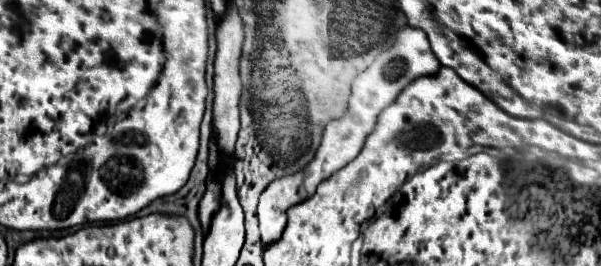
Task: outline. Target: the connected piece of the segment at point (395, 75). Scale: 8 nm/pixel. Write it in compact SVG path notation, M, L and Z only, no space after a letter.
M403 25L395 37L395 43L393 47L389 47L387 51L379 53L377 59L373 61L373 65L369 69L365 69L363 73L359 73L353 81L353 91L351 91L351 97L349 97L349 109L347 109L347 115L341 117L341 119L335 119L331 121L327 127L325 127L325 133L323 133L323 139L321 139L321 145L315 153L315 159L305 167L301 169L299 173L295 175L287 175L287 177L281 177L281 179L275 179L261 195L261 201L259 201L259 227L261 227L261 241L263 241L263 247L269 247L273 241L279 241L283 229L285 229L285 223L287 223L287 209L309 199L317 185L325 179L329 179L335 171L339 171L341 167L345 167L353 157L359 155L365 139L373 133L375 129L375 123L377 123L377 117L379 113L389 107L397 95L411 83L415 81L417 77L425 77L425 75L435 75L439 71L439 61L437 57L433 55L431 47L429 47L429 41L427 41L427 35L423 29L419 27L411 27L411 25Z

